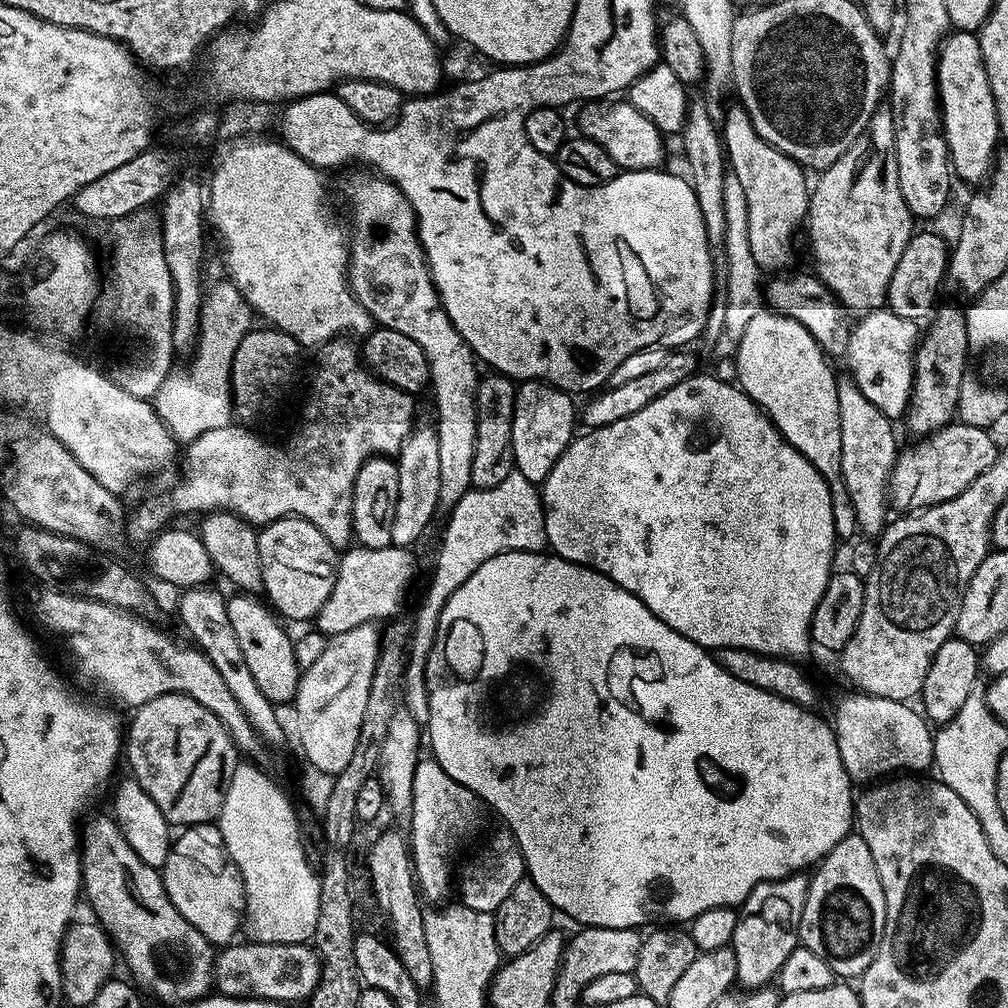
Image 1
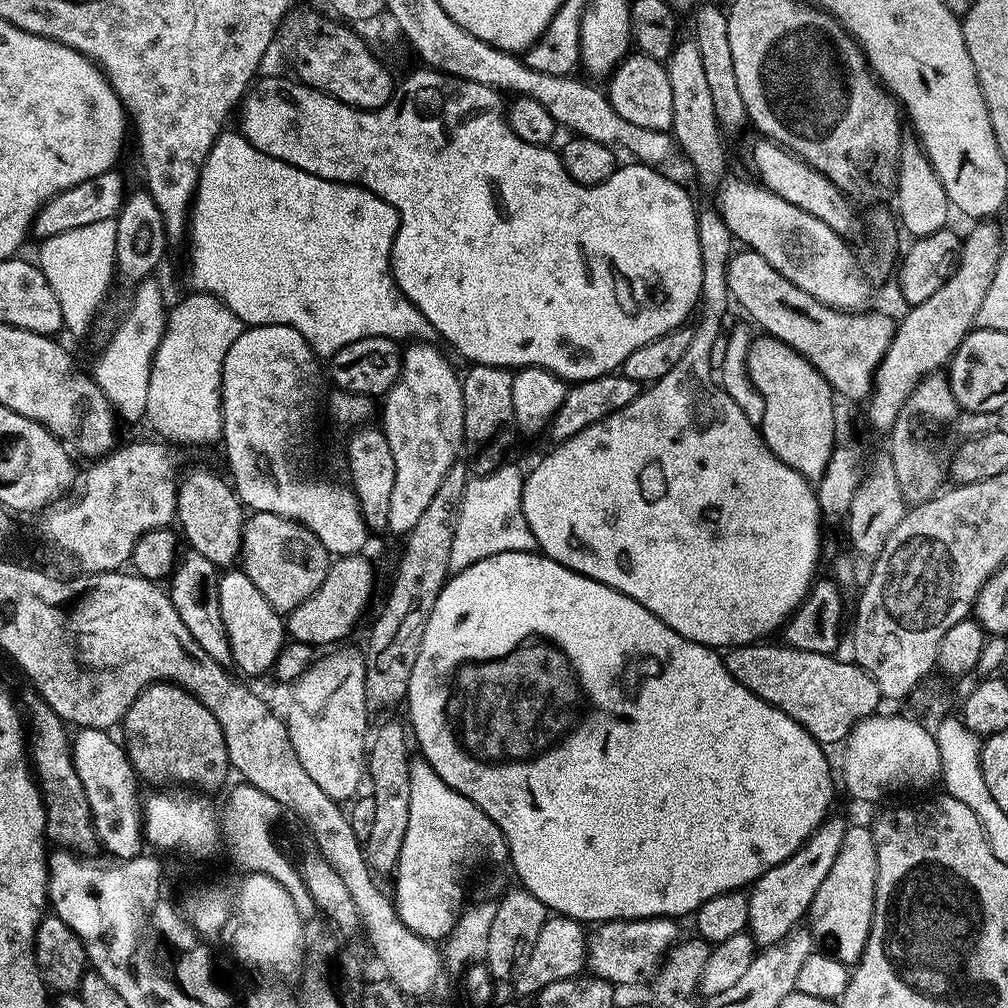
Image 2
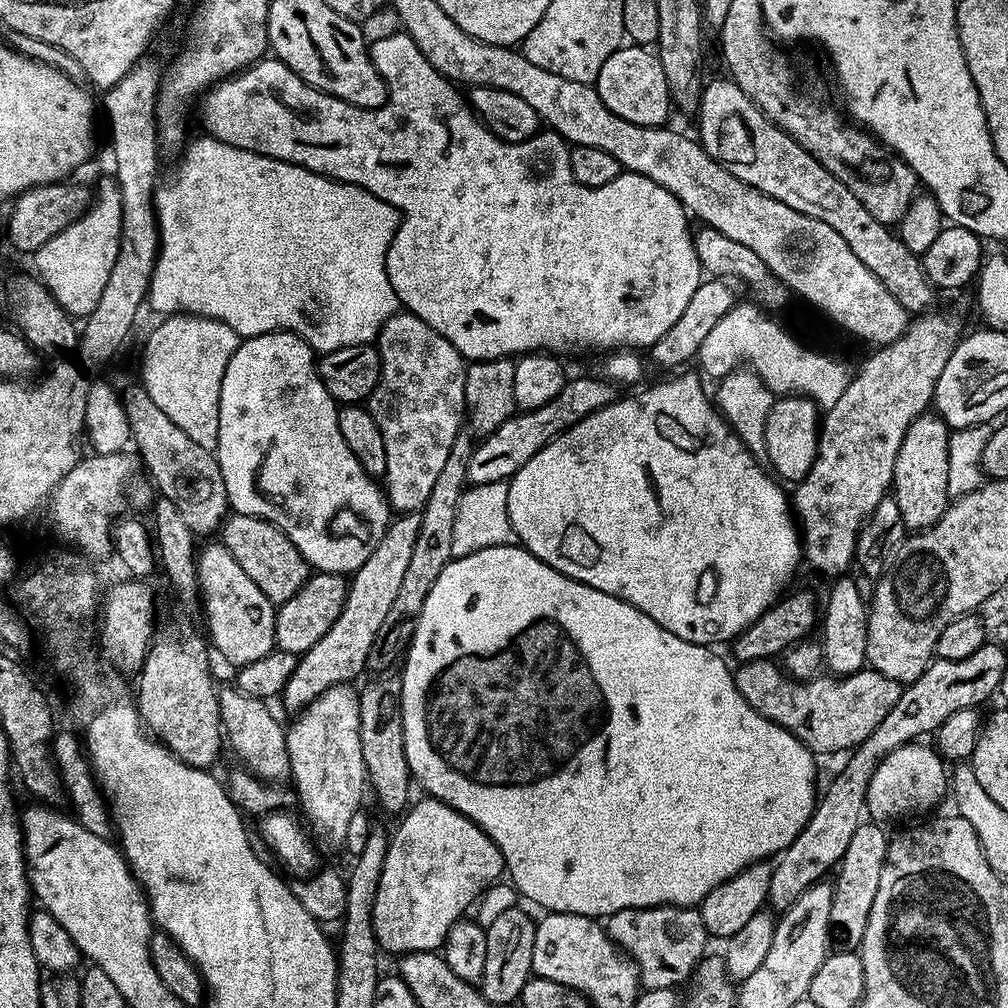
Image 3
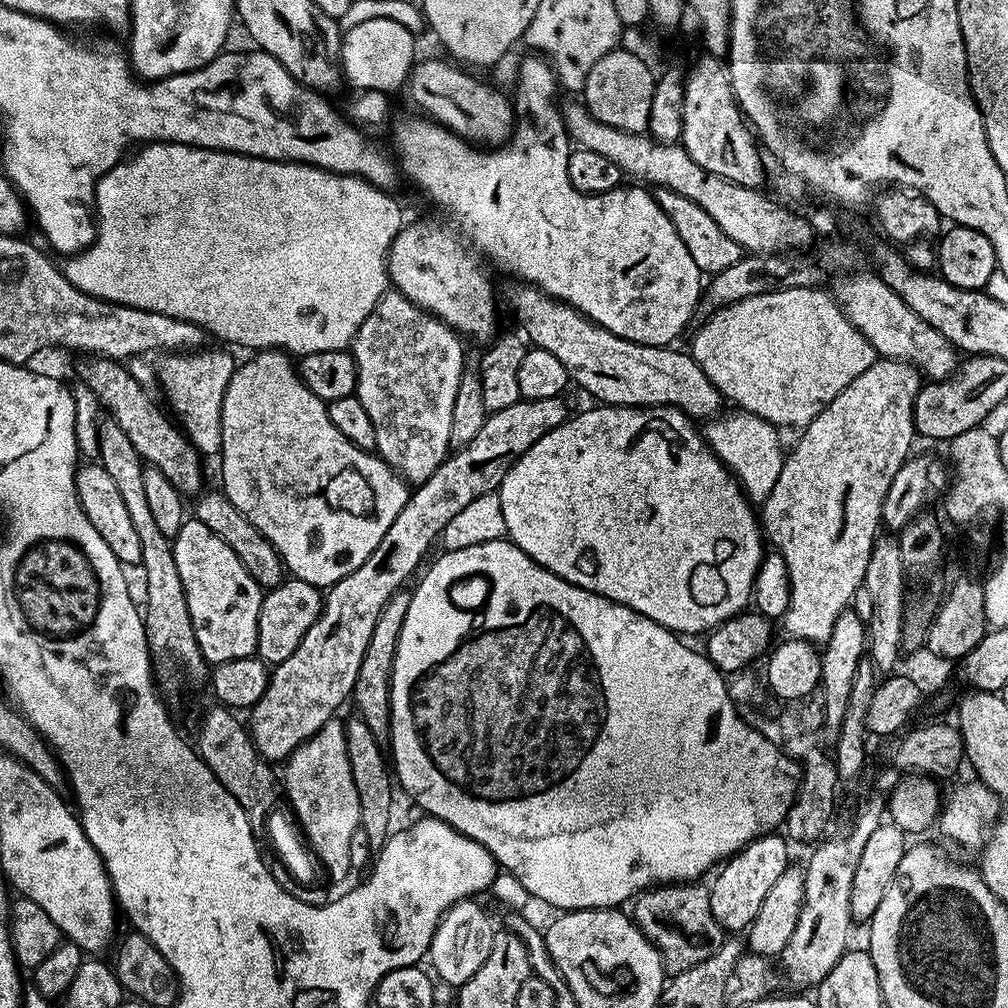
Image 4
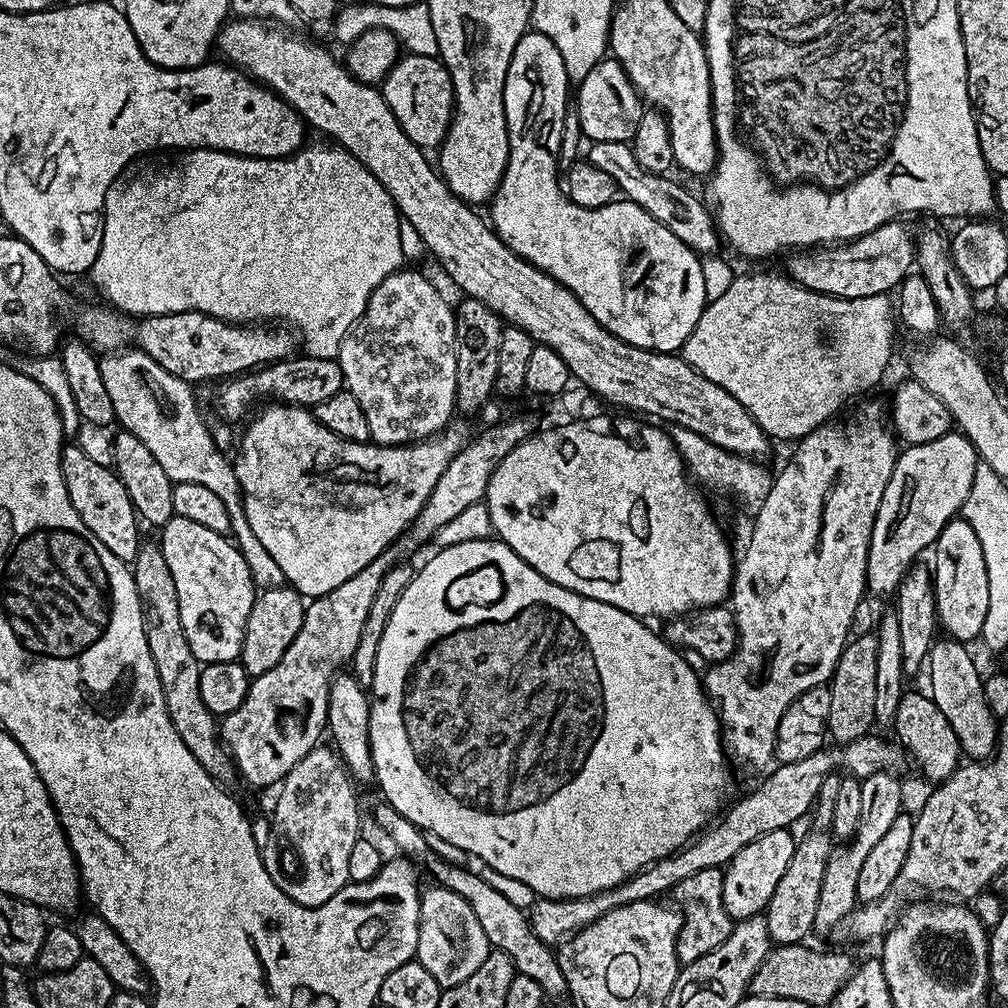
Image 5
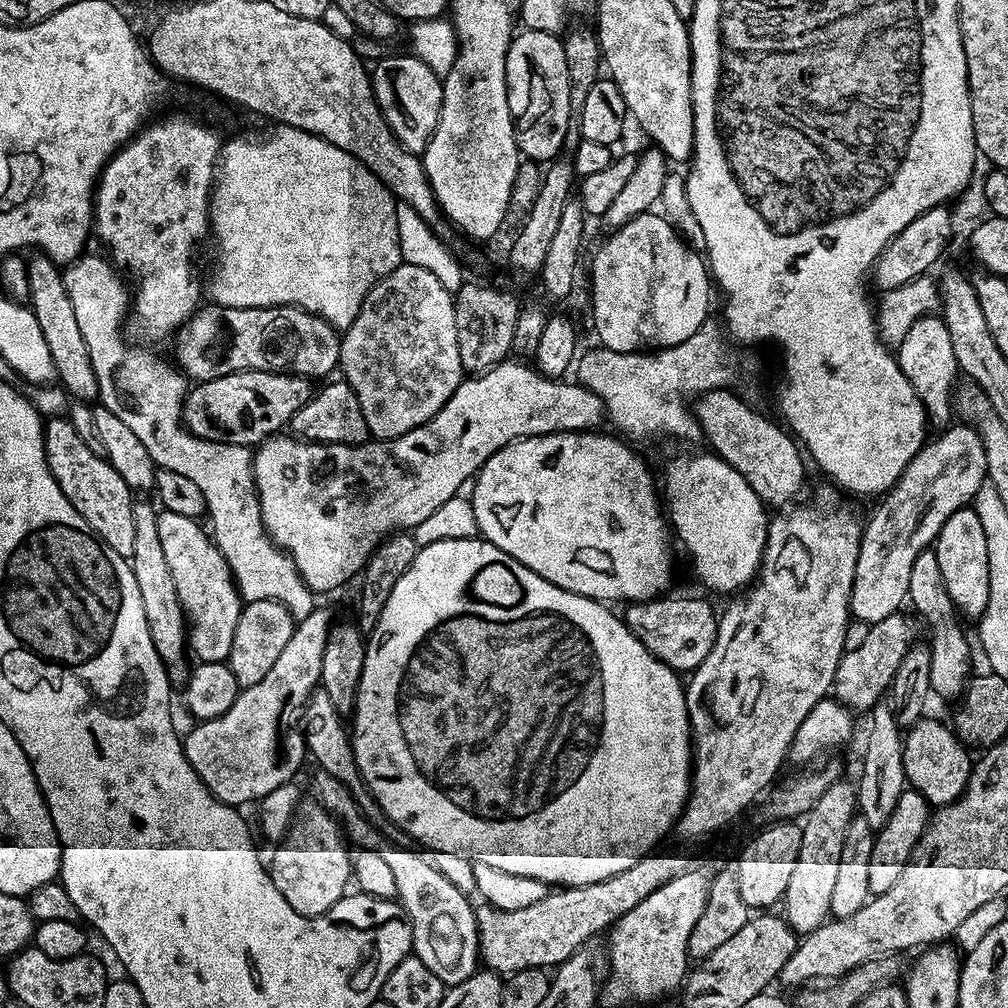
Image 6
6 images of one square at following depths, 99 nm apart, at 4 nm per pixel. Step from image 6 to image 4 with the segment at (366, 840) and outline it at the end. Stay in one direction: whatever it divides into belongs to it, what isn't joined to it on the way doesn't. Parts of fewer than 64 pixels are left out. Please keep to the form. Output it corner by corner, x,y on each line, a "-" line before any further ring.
465,898
447,908
440,917
440,925
436,927
432,944
428,947
433,968
431,971
453,986
462,985
474,978
474,974
478,974
478,966
482,966
490,954
494,927
491,918
484,913
483,906
476,902
475,899

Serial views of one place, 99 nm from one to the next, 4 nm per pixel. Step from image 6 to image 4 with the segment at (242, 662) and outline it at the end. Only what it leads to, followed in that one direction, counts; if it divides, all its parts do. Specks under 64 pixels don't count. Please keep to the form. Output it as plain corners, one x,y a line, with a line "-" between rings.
286,578
277,588
267,589
258,614
256,656
269,666
286,662
286,658
290,658
290,654
298,650
302,638
306,638
306,630
314,626
323,608
324,596
321,589
310,582

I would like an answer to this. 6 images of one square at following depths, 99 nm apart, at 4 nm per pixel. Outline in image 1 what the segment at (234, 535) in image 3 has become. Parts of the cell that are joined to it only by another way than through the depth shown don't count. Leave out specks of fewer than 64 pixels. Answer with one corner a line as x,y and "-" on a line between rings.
284,516
280,520
275,520
273,524
265,524
259,529
258,554
262,560
262,582
264,583
262,592
271,607
285,621
311,621
316,617
318,610
322,610
322,602
326,602
326,598
330,598
330,590
334,590
336,581
338,550
328,541
326,534
322,534
322,530
318,530
318,526
314,526
302,518

